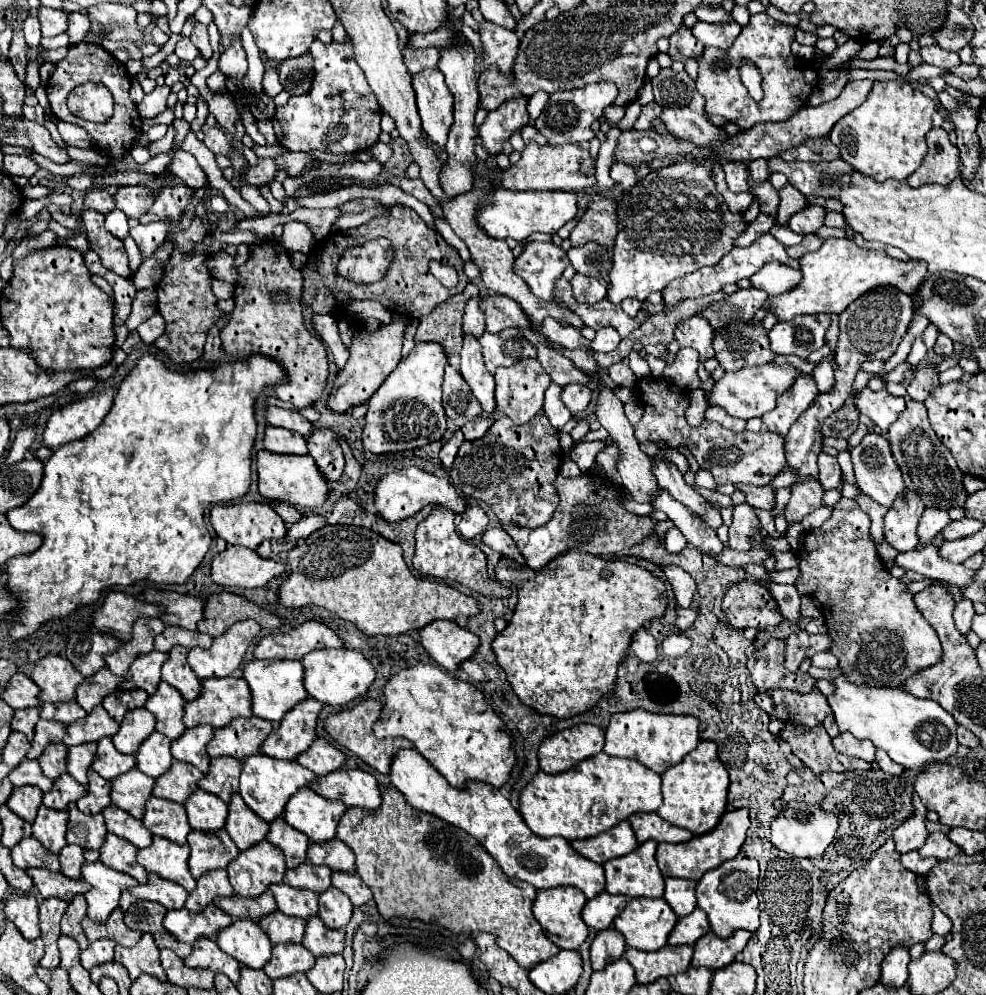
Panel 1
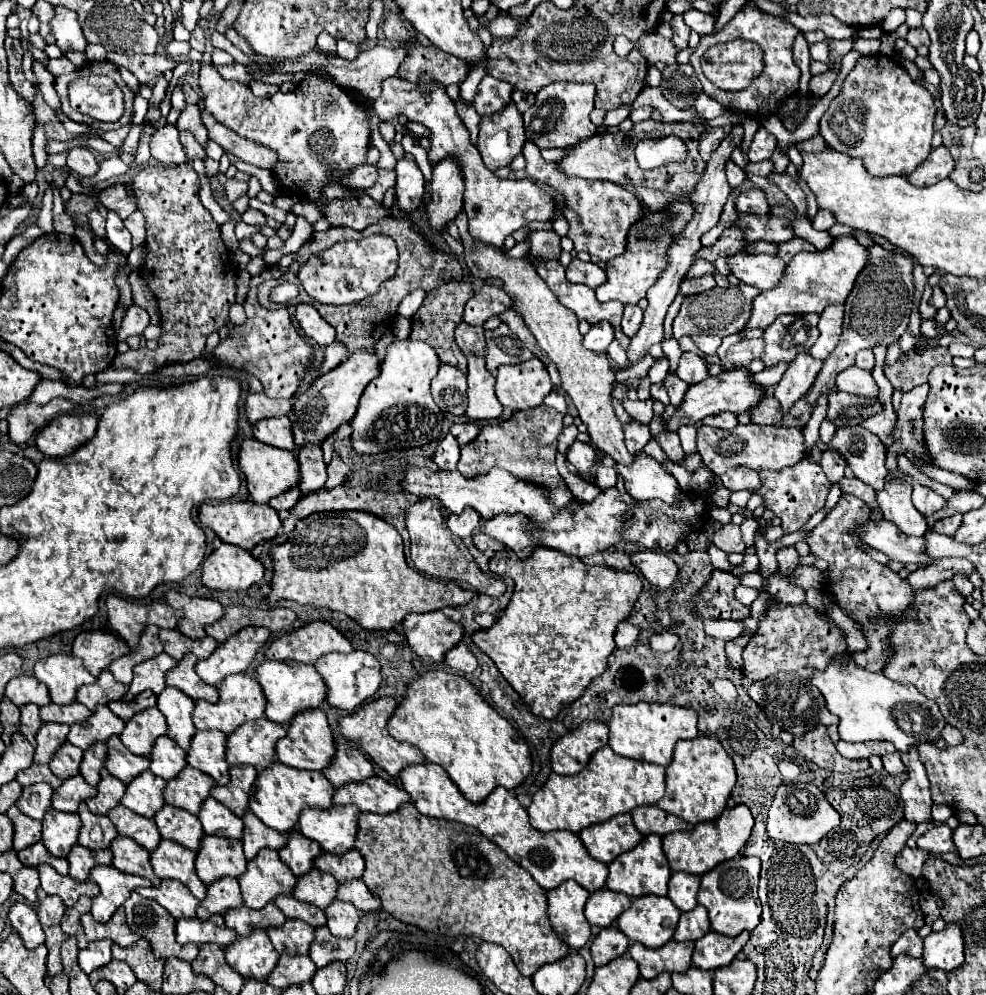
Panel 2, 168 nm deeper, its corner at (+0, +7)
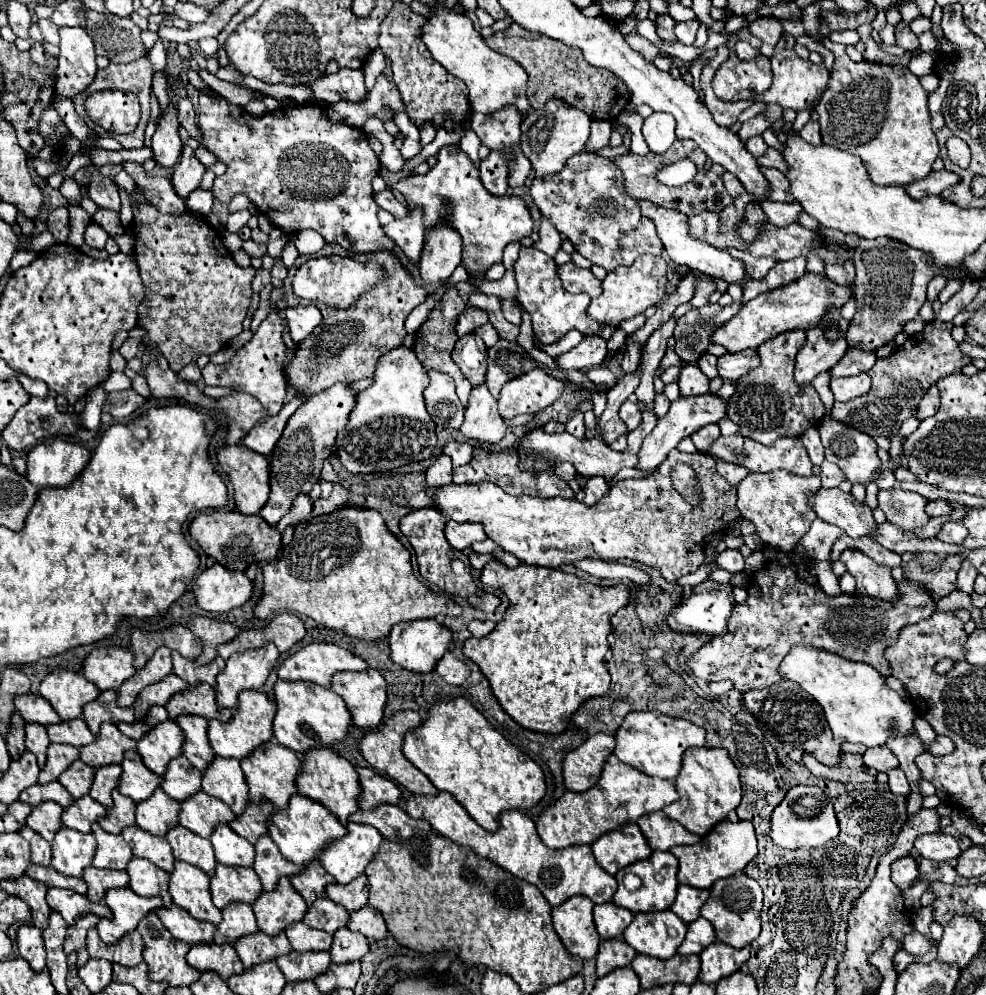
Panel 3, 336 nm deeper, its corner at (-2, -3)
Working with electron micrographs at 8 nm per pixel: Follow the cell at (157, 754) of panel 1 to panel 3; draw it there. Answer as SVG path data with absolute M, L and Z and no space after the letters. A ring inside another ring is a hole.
M178 756L176 760L172 760L162 776L162 784L160 788L174 800L182 802L188 796L192 796L194 792L200 790L200 780L202 780L202 772L198 768L194 768L184 756Z

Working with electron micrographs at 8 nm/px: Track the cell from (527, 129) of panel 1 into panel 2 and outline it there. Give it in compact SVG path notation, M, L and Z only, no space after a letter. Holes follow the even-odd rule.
M526 142L522 154L526 158L528 176L540 184L550 186L560 196L562 214L570 224L568 238L574 242L576 252L584 250L594 260L604 262L626 252L628 230L644 216L644 204L636 198L634 192L606 180L586 180L578 176L568 176L560 172L554 162L546 162L534 142Z

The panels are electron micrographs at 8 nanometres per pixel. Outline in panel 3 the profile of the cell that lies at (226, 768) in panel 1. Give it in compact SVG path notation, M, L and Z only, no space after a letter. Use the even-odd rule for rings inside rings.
M266 800L262 804L252 804L250 802L244 808L244 812L240 816L236 816L236 820L232 820L232 830L254 844L258 840L258 836L268 832L266 830L266 820L272 816L272 812L274 812L274 808Z

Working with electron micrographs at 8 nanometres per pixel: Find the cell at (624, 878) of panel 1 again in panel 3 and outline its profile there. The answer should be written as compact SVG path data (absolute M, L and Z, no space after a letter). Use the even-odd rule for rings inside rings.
M654 850L650 858L634 862L626 868L622 868L614 878L618 880L618 890L614 894L614 904L616 906L624 906L632 912L652 912L652 910L666 910L672 906L674 898L676 898L676 888L678 888L678 880L676 880L676 872L678 872L678 860L676 856L672 856L670 852L662 852L662 850ZM626 872L634 872L636 876L640 876L642 886L634 892L628 892L622 884L622 876Z

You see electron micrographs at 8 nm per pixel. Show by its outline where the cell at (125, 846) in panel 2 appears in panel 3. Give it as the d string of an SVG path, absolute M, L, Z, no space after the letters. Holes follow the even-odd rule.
M132 858L126 868L130 882L128 888L134 890L138 896L160 896L164 906L172 906L172 898L168 894L168 878L170 874L156 868L150 860Z

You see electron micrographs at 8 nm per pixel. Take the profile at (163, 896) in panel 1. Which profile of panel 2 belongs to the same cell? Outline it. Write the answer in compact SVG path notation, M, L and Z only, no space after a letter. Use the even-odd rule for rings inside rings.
M162 880L158 888L138 888L140 896L156 900L160 906L164 906L176 920L178 918L196 918L196 908L200 904L198 898L186 890L186 886L174 882L174 880Z

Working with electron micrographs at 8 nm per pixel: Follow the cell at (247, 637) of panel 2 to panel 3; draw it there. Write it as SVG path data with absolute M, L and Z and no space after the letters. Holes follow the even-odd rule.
M266 644L264 648L236 652L236 656L230 656L226 660L226 668L216 678L216 702L224 708L232 708L238 692L258 690L266 682L278 656L280 652L276 644Z

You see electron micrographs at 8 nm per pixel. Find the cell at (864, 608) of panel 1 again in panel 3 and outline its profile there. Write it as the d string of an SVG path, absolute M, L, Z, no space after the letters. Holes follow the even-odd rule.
M844 550L840 554L846 570L856 578L856 594L876 600L896 600L898 586L890 574L890 568L876 564L872 558L858 550Z

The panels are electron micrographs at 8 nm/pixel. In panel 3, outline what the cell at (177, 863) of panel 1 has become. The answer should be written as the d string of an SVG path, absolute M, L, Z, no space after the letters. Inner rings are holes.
M176 860L174 870L170 874L168 892L174 904L188 910L194 918L218 924L222 920L222 914L212 904L208 884L210 884L210 878L206 872L200 872L200 868L192 864L182 864Z

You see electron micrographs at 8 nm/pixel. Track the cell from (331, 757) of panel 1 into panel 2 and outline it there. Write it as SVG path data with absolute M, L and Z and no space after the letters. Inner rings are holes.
M336 744L336 750L338 754L334 764L330 764L330 770L322 772L336 788L374 776L374 766L370 758L364 756L358 748L354 748L352 744Z

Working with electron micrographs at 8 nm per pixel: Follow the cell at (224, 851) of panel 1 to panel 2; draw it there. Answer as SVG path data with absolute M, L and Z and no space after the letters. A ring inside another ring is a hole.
M204 836L202 850L198 850L196 858L196 872L206 886L224 876L240 878L246 872L242 842L234 842L230 838Z

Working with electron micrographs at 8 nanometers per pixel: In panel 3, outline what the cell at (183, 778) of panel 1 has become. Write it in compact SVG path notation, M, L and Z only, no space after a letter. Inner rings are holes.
M202 790L196 792L196 796L190 796L190 800L184 800L180 806L180 824L202 838L210 838L216 824L226 824L236 816L222 800L216 800Z

